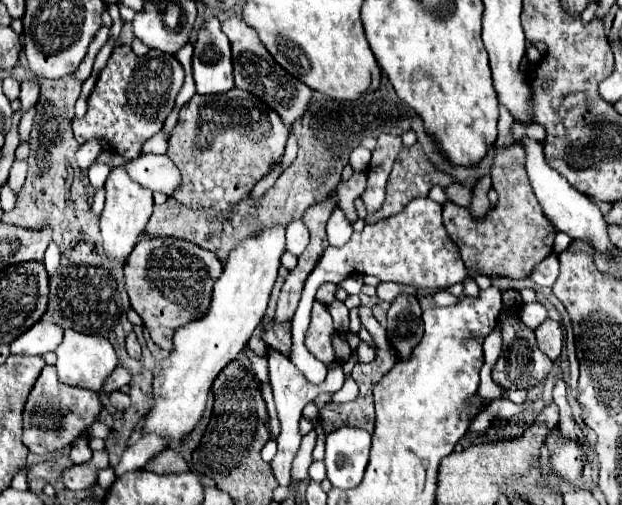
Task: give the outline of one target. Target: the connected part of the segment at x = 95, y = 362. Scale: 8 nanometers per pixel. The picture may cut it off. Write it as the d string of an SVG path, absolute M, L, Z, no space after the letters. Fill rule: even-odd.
M65 329L63 341L55 349L57 355L57 377L61 383L67 383L71 387L83 387L91 391L101 391L103 381L107 375L117 367L117 355L113 345L103 339L101 335L85 335L73 329Z

